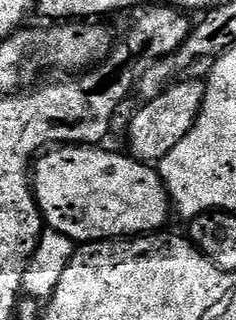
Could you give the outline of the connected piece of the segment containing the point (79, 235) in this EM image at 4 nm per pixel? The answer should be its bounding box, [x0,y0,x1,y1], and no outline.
[31,145,171,243]

